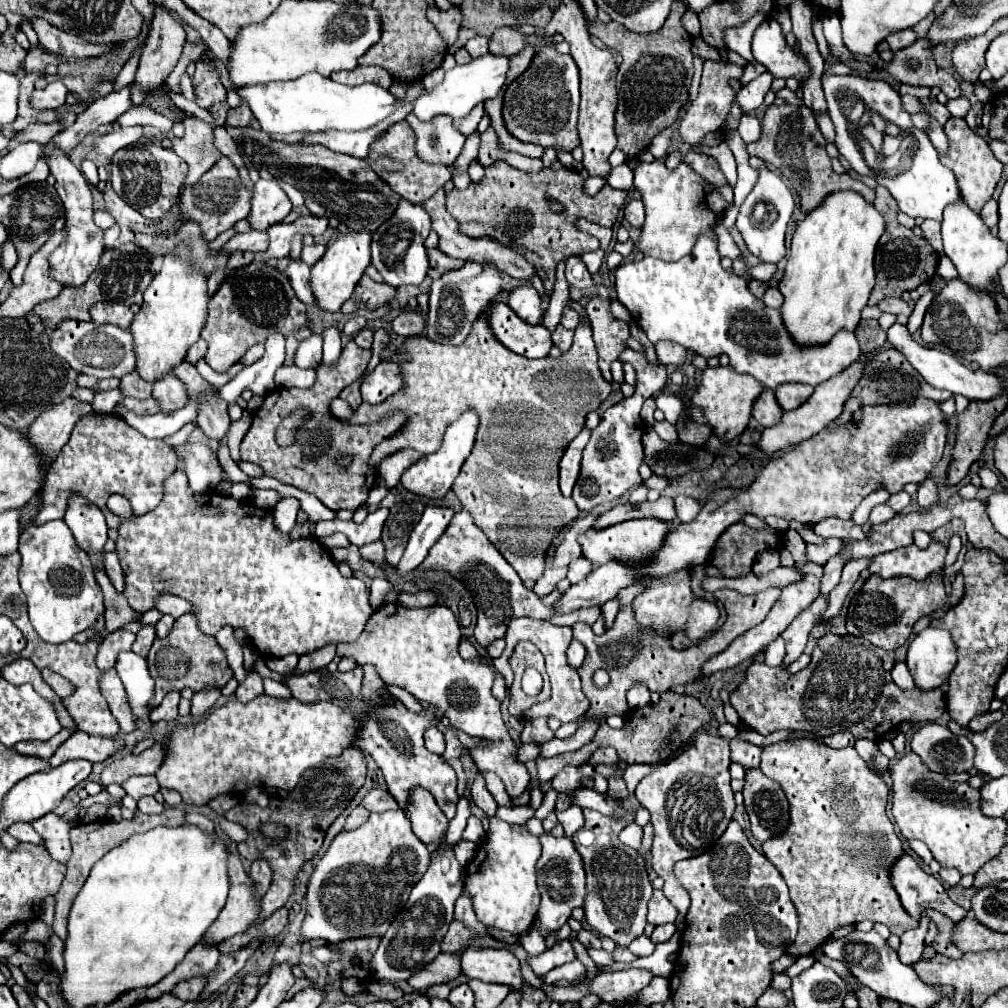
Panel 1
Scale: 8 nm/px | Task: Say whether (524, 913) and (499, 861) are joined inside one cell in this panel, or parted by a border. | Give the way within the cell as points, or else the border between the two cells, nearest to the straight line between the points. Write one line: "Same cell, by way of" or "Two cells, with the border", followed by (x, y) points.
Same cell, by way of (509, 888)

